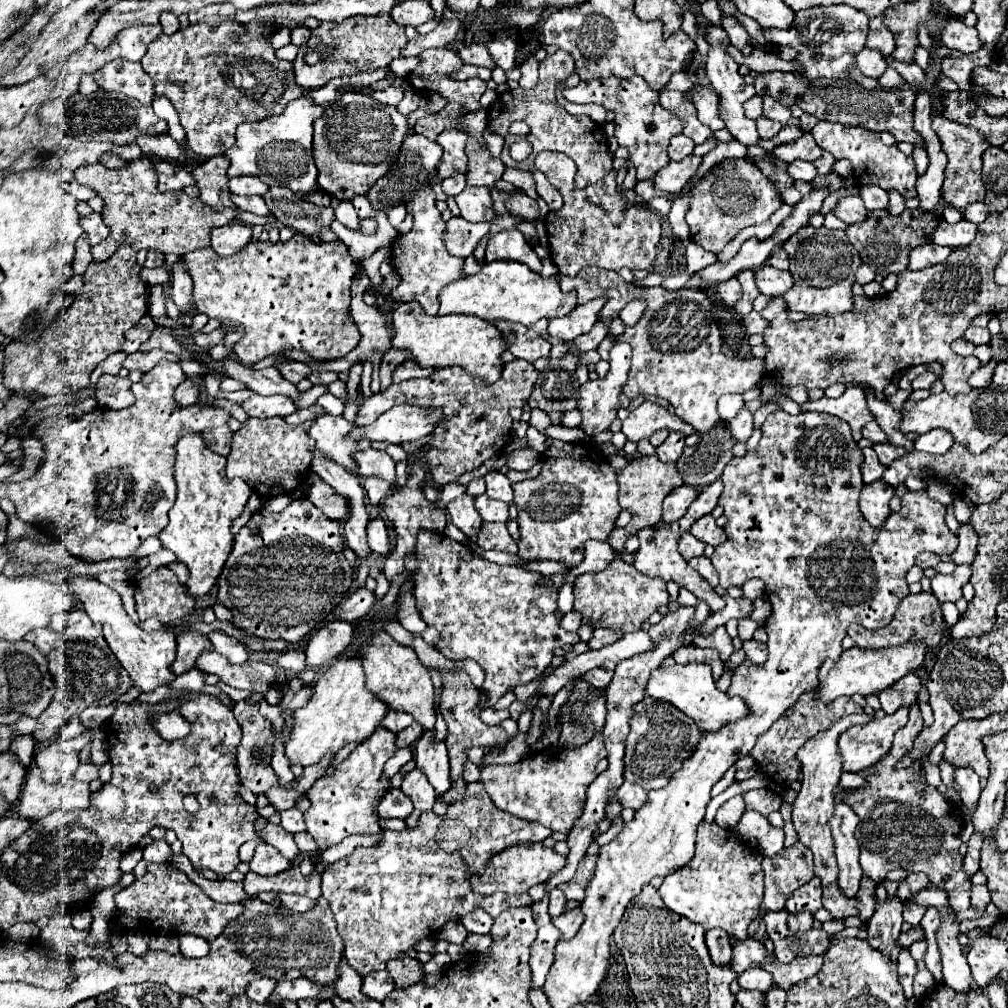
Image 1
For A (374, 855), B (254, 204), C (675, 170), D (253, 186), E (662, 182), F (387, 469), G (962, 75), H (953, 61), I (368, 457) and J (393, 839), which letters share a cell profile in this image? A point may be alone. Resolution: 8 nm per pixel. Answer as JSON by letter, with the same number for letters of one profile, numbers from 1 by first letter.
{"A":1,"B":2,"C":3,"D":4,"E":3,"F":5,"G":6,"H":6,"I":5,"J":1}

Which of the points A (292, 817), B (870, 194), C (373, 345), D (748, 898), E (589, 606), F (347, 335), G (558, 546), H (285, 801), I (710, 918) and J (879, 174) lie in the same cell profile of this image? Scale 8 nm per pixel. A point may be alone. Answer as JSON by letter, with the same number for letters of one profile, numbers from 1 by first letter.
{"A":1,"B":2,"C":3,"D":4,"E":5,"F":6,"G":7,"H":8,"I":4,"J":9}

